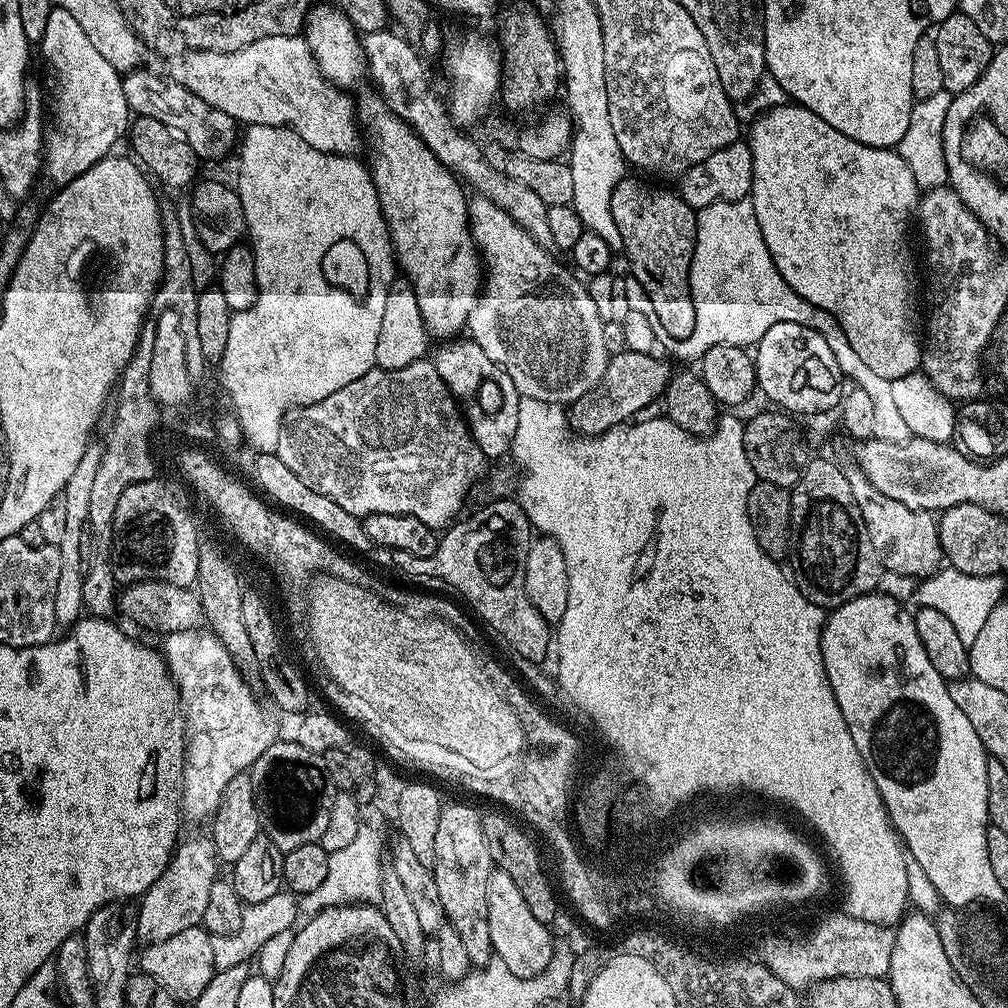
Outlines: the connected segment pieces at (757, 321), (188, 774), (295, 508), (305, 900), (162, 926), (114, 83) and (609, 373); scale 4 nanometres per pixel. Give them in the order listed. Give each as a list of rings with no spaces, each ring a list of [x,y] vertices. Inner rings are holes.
[[[751,199],[714,202],[714,206],[697,211],[690,290],[694,298],[696,325],[688,340],[675,341],[678,359],[699,361],[714,346],[745,349],[755,346],[762,334],[774,326],[774,322],[798,322],[798,326],[810,326],[818,330],[826,342],[830,342],[830,350],[834,350],[834,358],[838,358],[844,377],[855,387],[866,390],[874,405],[875,439],[899,444],[913,439],[910,426],[906,426],[896,408],[892,381],[874,374],[874,370],[858,358],[840,323],[826,310],[816,308],[806,302],[806,298],[794,294],[782,274],[778,274],[778,266],[774,266],[770,258],[770,250],[766,250],[766,238],[762,238]]]
[[[178,630],[163,637],[162,655],[168,664],[168,672],[176,679],[176,689],[180,692],[180,708],[184,711],[184,778],[182,780],[183,819],[192,824],[211,821],[220,811],[224,793],[229,791],[232,779],[251,769],[252,763],[278,739],[276,724],[264,713],[262,705],[256,701],[252,688],[247,684],[245,673],[236,667],[226,646],[211,630]]]
[[[264,452],[259,453],[256,457],[256,478],[265,491],[262,491],[269,499],[274,498],[277,505],[283,509],[302,517],[305,521],[318,527],[323,533],[332,537],[339,543],[344,542],[346,545],[356,550],[366,550],[373,547],[373,542],[364,532],[363,521],[348,511],[342,509],[330,498],[318,494],[317,491],[306,486],[296,474],[287,469],[286,464],[282,462],[276,453]]]
[[[362,822],[353,841],[338,851],[329,853],[325,881],[310,892],[303,893],[298,900],[298,912],[301,917],[311,918],[324,908],[339,907],[349,903],[369,903],[377,905],[383,894],[382,852],[386,846],[382,844],[381,834],[368,822]]]
[[[211,835],[181,839],[176,845],[172,861],[162,870],[158,882],[150,886],[138,900],[136,935],[141,941],[155,942],[179,934],[187,927],[199,925],[206,914],[210,886],[218,879],[216,844]]]
[[[52,8],[46,31],[39,43],[46,68],[46,104],[50,127],[45,131],[44,159],[42,170],[44,176],[55,186],[68,184],[74,178],[82,175],[92,165],[109,155],[112,146],[127,133],[130,126],[130,109],[122,89],[123,77],[117,69],[99,54],[91,45],[90,38],[82,26],[74,19],[74,14],[61,8]]]
[[[627,350],[613,355],[606,366],[606,374],[602,374],[602,382],[587,396],[578,398],[570,406],[568,422],[573,433],[586,437],[601,436],[606,430],[619,428],[631,416],[639,417],[643,408],[648,408],[652,403],[659,401],[672,377],[674,368],[664,360],[659,360],[659,355],[647,352],[638,354]]]

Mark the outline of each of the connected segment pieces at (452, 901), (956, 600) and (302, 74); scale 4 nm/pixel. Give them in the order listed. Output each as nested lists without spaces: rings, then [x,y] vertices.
[[[445,803],[438,818],[434,854],[436,860],[431,869],[434,881],[438,884],[438,897],[442,900],[447,923],[458,934],[471,963],[483,965],[493,955],[486,890],[494,861],[484,833],[481,813],[476,813],[468,804]]]
[[[951,566],[941,567],[930,576],[925,576],[919,581],[916,588],[916,604],[921,608],[939,610],[958,633],[962,646],[971,648],[974,638],[982,630],[986,618],[990,618],[990,610],[998,606],[1005,599],[1003,576],[978,576],[976,574],[962,574],[962,570]]]
[[[303,35],[258,38],[258,42],[250,42],[250,46],[242,46],[233,52],[186,52],[173,64],[176,65],[170,72],[171,79],[198,94],[202,102],[210,102],[212,108],[234,118],[237,125],[291,128],[300,135],[302,142],[314,146],[314,150],[338,156],[351,157],[360,148],[362,128],[358,123],[355,99],[345,89],[333,86],[322,74]]]

